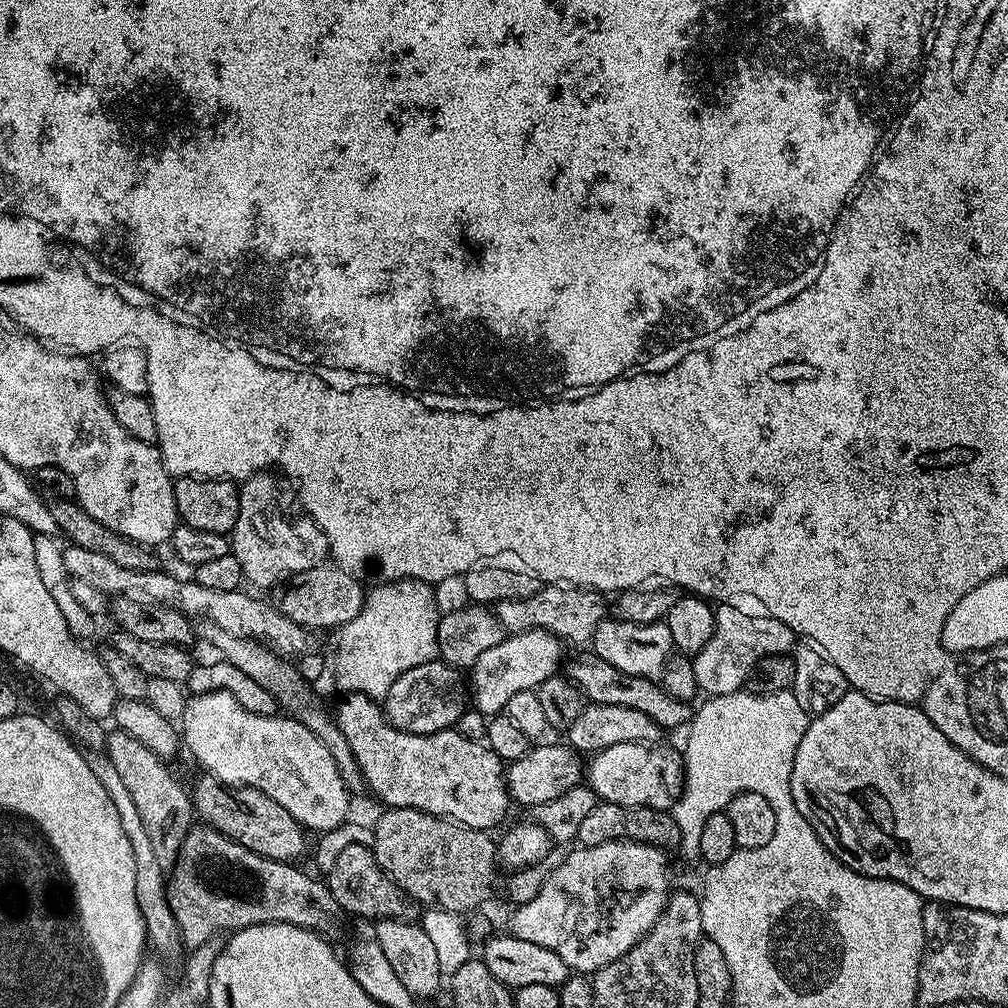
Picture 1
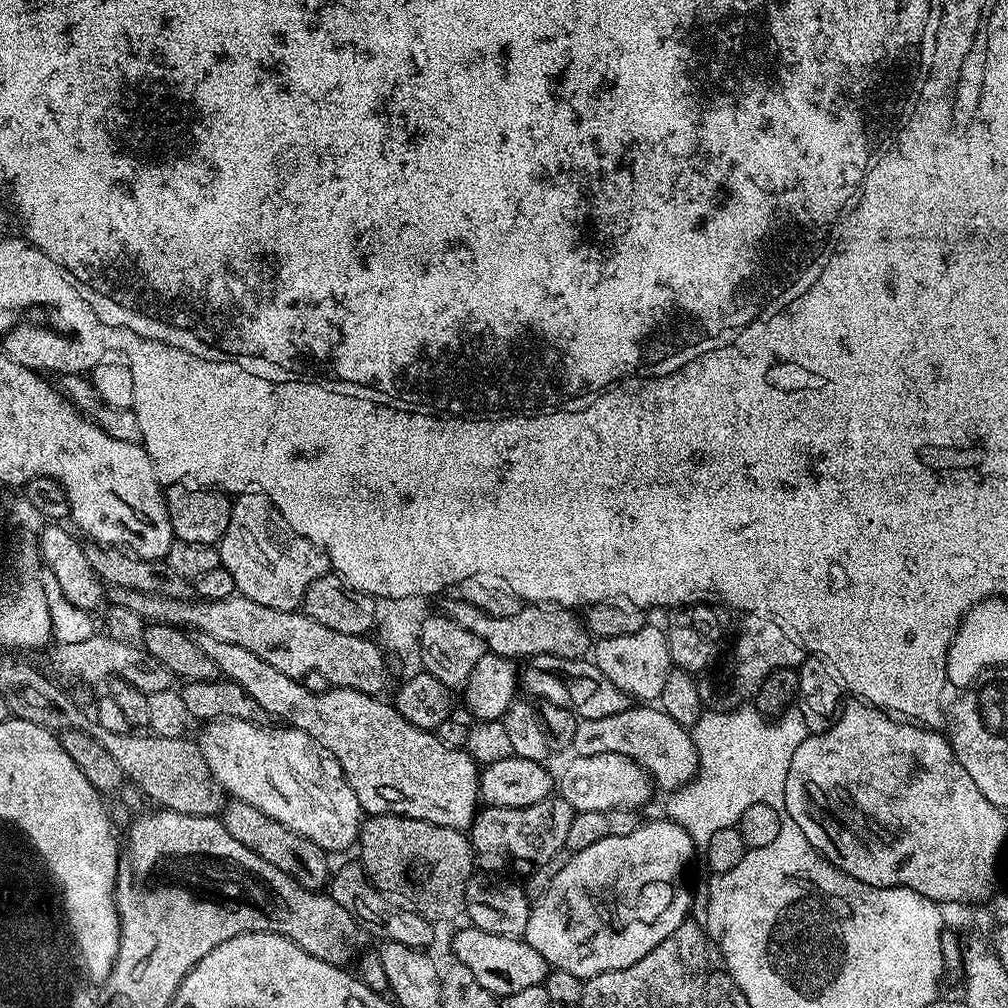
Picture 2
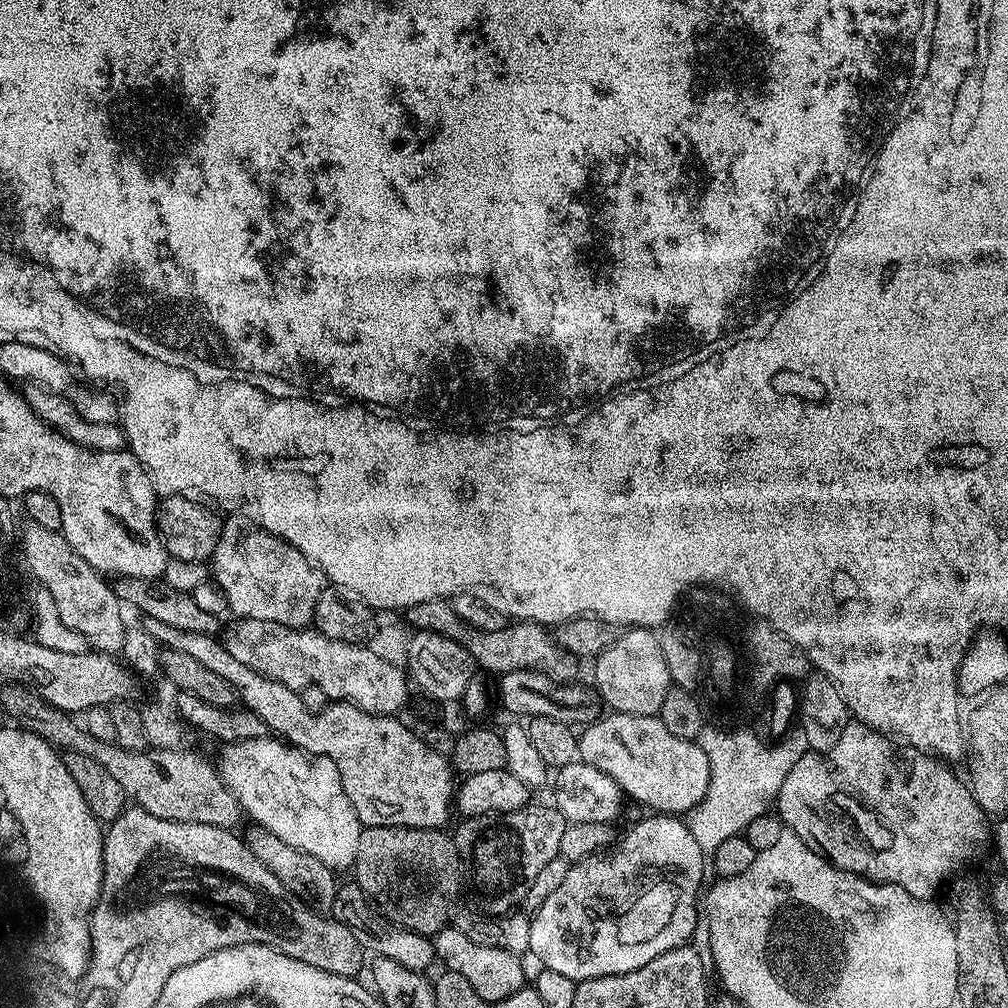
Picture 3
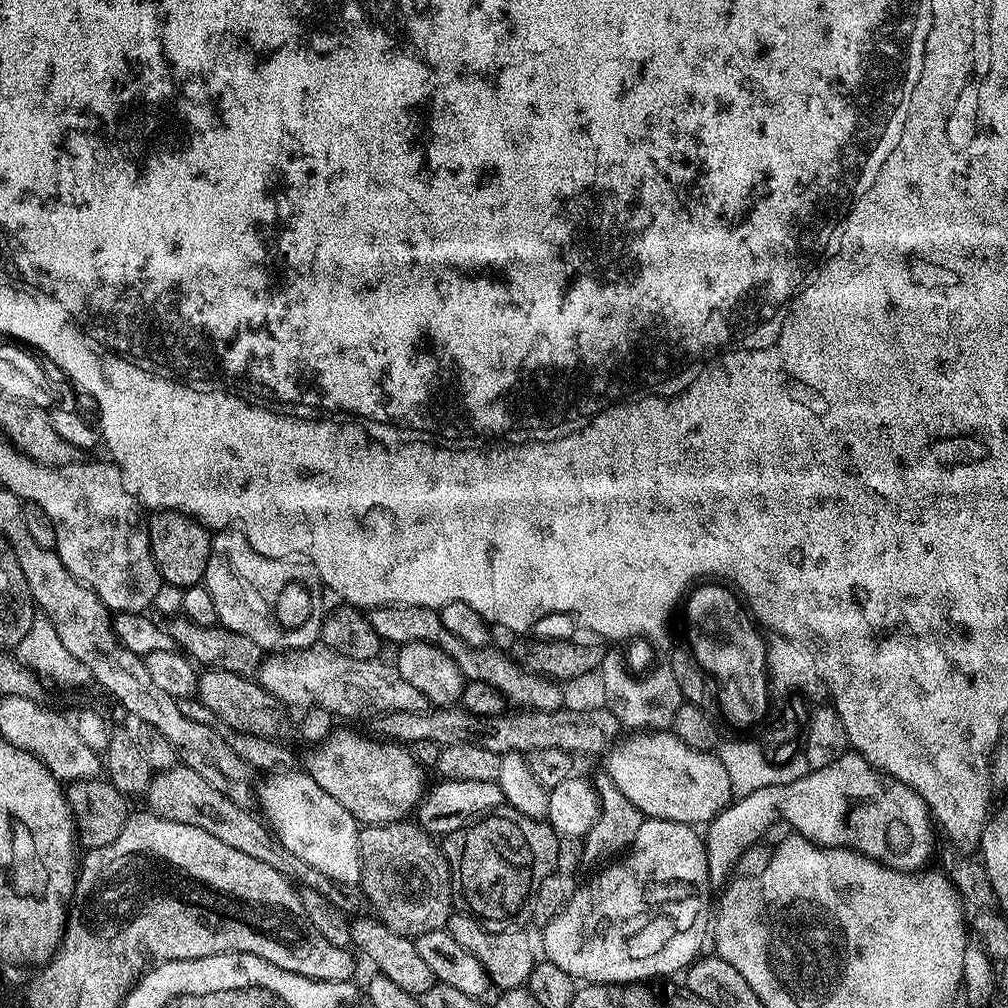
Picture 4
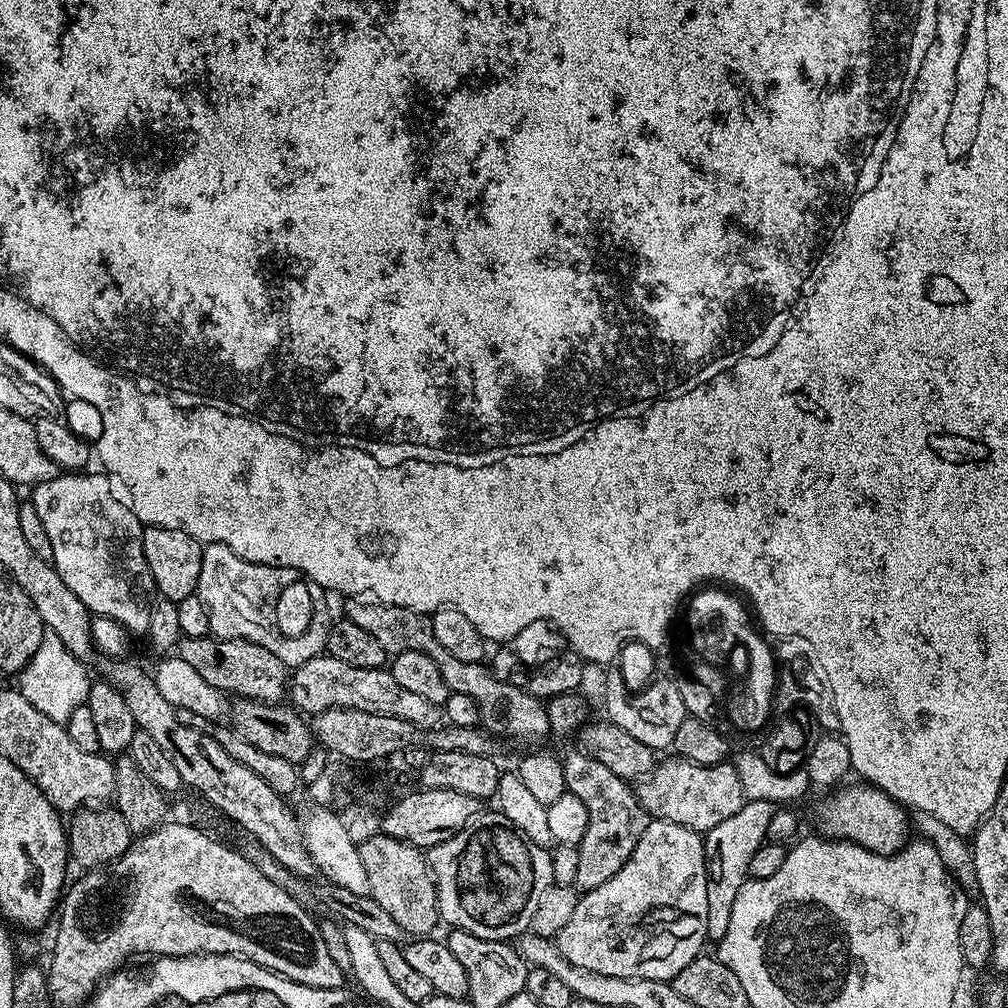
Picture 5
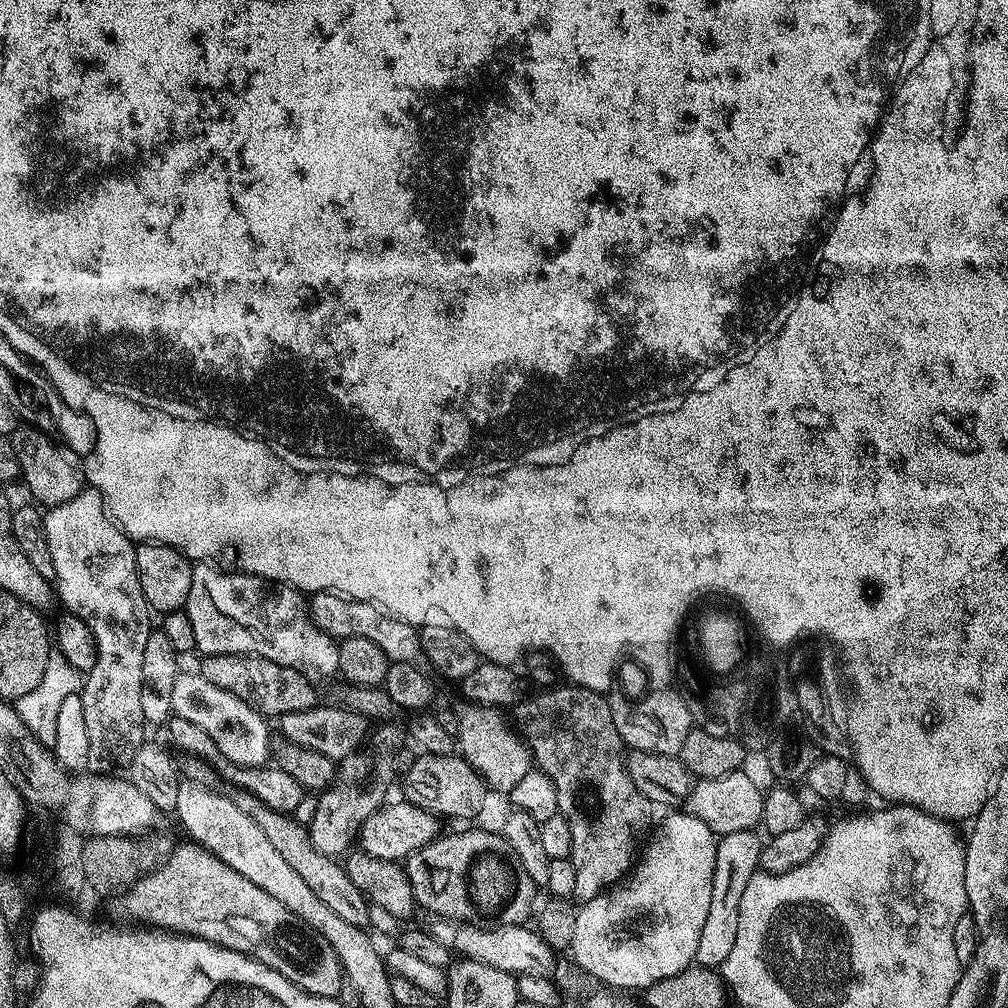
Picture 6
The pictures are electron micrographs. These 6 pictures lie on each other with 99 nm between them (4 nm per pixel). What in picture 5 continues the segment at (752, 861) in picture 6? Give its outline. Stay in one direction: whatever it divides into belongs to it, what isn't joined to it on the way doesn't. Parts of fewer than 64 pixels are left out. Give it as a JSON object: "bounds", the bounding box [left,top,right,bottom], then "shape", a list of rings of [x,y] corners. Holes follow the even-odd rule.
{"bounds":[703,800,777,942],"shape":[[[748,800],[738,814],[726,818],[726,822],[718,822],[718,826],[703,833],[704,861],[708,867],[706,922],[709,941],[719,942],[726,934],[730,914],[734,911],[734,898],[738,898],[738,890],[749,879],[750,858],[754,858],[754,853],[766,843],[766,826],[770,826],[770,818],[774,818],[776,811],[777,805],[771,800]]]}

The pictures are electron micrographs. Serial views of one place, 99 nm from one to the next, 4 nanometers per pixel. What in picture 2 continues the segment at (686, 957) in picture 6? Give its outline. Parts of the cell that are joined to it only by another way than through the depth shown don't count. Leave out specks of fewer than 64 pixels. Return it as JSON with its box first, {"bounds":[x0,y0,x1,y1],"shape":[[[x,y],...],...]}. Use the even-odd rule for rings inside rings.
{"bounds":[523,818,694,978],"shape":[[[669,818],[661,819],[649,824],[648,821],[642,822],[634,834],[602,838],[602,842],[586,846],[586,850],[571,853],[566,866],[562,866],[554,882],[550,882],[550,890],[531,905],[532,913],[526,922],[523,939],[534,946],[552,968],[570,970],[570,974],[587,978],[634,966],[638,958],[646,958],[658,942],[666,942],[666,938],[689,919],[692,896],[688,893],[687,882],[680,880],[680,875],[692,860],[694,845],[682,826]]]}

